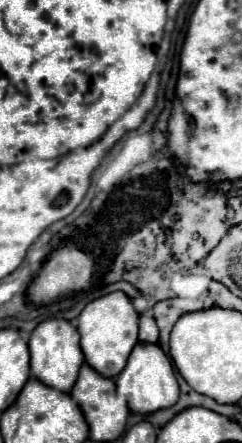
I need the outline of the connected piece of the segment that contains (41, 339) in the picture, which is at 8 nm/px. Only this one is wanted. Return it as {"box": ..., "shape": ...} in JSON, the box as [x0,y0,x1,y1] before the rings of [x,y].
{"box":[29,318,85,392],"shape":[[[51,318],[51,320],[41,322],[31,332],[29,352],[31,352],[31,374],[35,378],[41,378],[41,382],[45,382],[45,386],[53,386],[55,390],[65,390],[65,392],[69,392],[73,388],[79,368],[85,362],[83,352],[79,348],[79,332],[71,322],[67,322],[63,318]]]}

